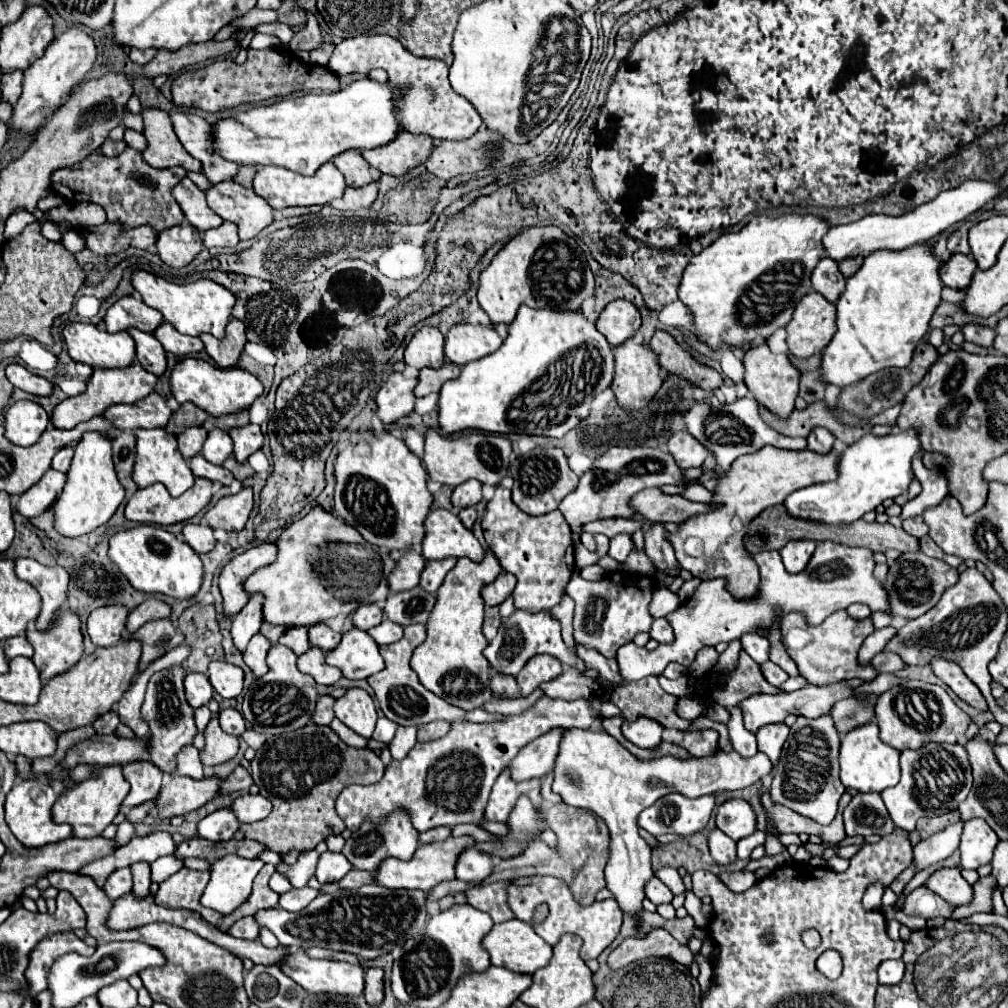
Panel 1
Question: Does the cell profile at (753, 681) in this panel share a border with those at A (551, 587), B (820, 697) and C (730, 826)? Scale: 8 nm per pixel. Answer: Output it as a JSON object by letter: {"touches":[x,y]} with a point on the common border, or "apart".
{"A":"apart","B":{"touches":[758,693]},"C":"apart"}

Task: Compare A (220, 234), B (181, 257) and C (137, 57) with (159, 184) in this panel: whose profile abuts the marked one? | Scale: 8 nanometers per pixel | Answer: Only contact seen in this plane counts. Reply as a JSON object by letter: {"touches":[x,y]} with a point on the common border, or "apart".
{"A":"apart","B":{"touches":[171,226]},"C":"apart"}

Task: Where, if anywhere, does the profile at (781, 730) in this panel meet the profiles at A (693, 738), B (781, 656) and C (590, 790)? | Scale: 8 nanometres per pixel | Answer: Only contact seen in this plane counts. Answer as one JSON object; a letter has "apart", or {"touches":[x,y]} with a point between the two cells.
{"A":"apart","B":"apart","C":{"touches":[767,757]}}

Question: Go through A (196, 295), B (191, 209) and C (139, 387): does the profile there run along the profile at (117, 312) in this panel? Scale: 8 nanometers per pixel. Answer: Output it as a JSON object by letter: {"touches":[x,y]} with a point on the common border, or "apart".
{"A":{"touches":[150,306]},"B":"apart","C":"apart"}

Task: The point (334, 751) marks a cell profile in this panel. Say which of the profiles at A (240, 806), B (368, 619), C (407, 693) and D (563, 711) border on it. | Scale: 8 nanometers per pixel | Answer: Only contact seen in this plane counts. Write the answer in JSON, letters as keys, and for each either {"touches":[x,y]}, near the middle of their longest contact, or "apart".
{"A":{"touches":[263,818]},"B":"apart","C":"apart","D":{"touches":[347,786]}}

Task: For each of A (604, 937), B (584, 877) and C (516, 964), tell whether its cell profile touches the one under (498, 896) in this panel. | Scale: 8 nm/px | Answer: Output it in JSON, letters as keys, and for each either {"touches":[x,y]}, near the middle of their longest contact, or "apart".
{"A":{"touches":[508,901]},"B":{"touches":[498,881]},"C":{"touches":[505,920]}}

